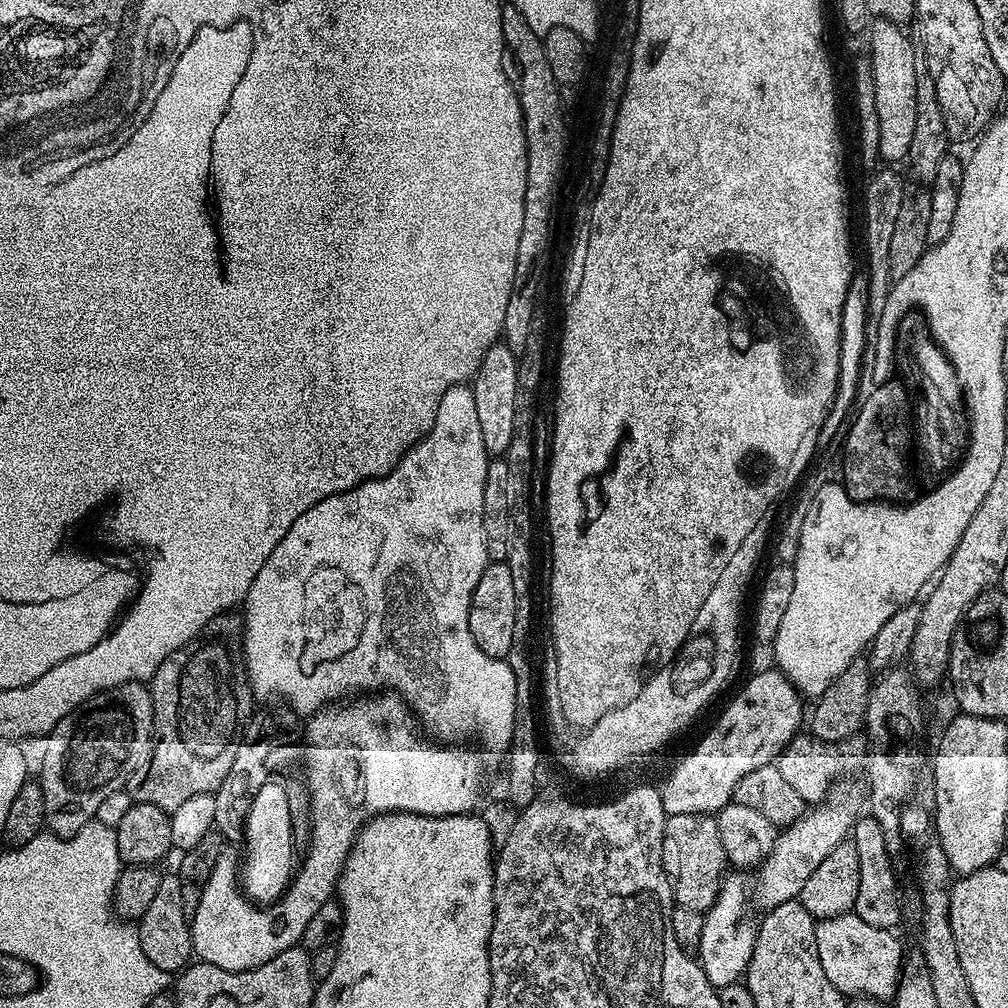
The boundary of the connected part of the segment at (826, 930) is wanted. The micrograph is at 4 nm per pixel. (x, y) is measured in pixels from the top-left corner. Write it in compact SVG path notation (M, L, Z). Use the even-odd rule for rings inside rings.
M855 911L847 912L834 918L816 921L816 945L818 946L818 958L822 962L822 970L826 970L826 978L830 978L832 985L845 997L856 998L863 994L865 997L881 1002L891 1001L896 994L896 988L900 984L900 969L904 966L906 949L900 945L895 931L879 928L878 926L866 926L862 918L858 918Z

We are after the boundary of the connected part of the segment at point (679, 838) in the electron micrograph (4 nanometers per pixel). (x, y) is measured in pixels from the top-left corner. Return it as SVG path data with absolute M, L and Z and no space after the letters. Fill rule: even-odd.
M699 812L667 817L664 821L662 862L668 879L672 881L672 898L677 905L701 913L714 907L720 893L720 883L726 875L726 857L716 816Z

